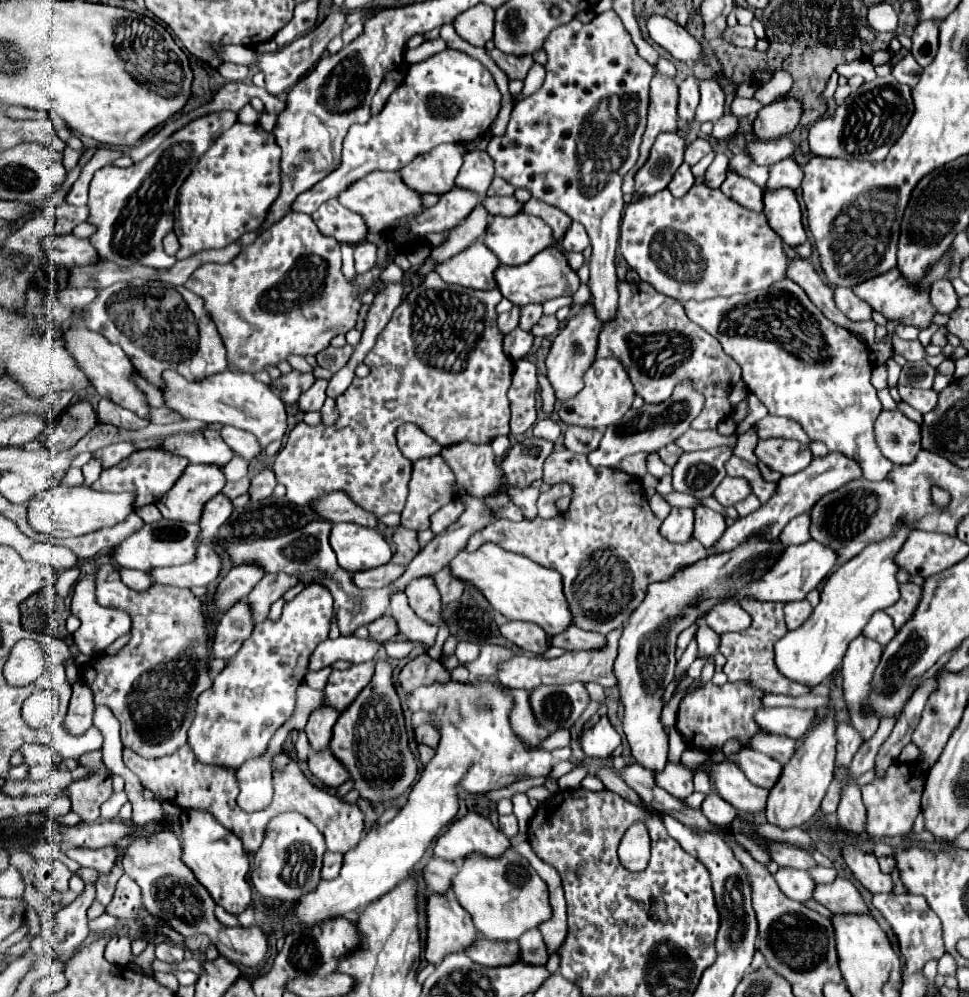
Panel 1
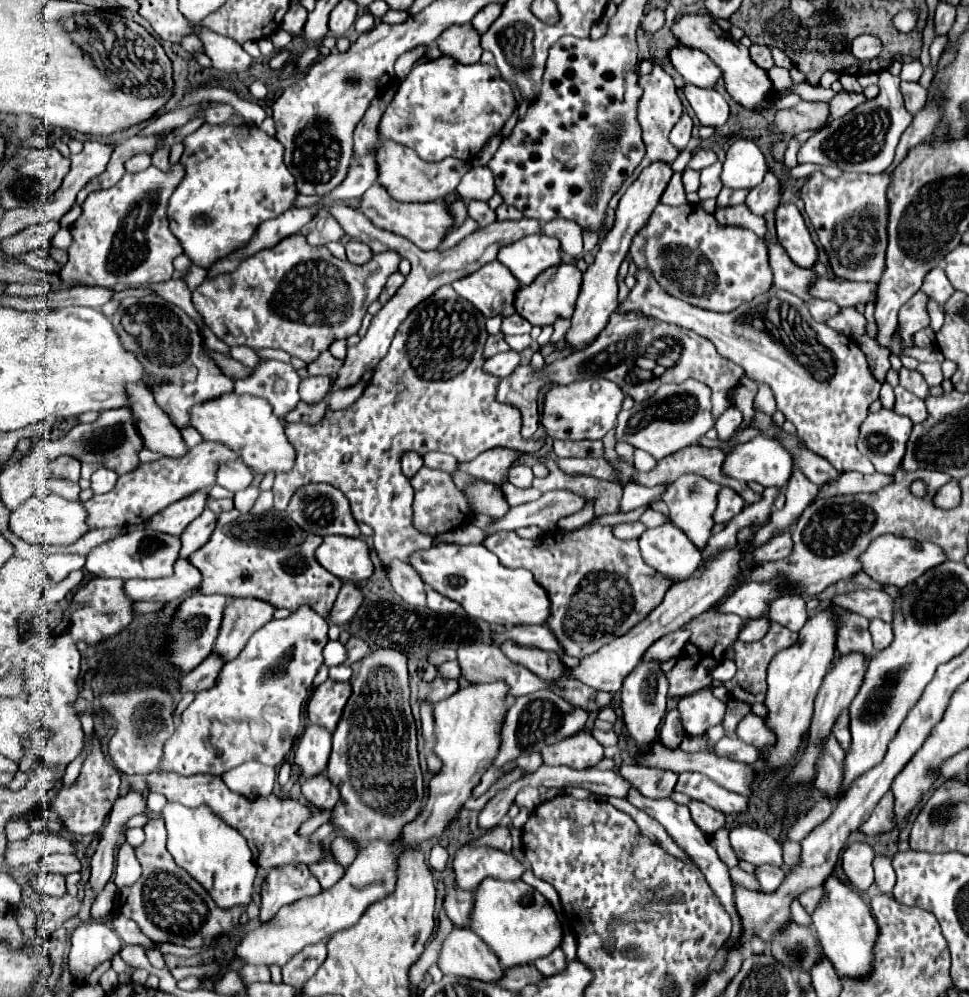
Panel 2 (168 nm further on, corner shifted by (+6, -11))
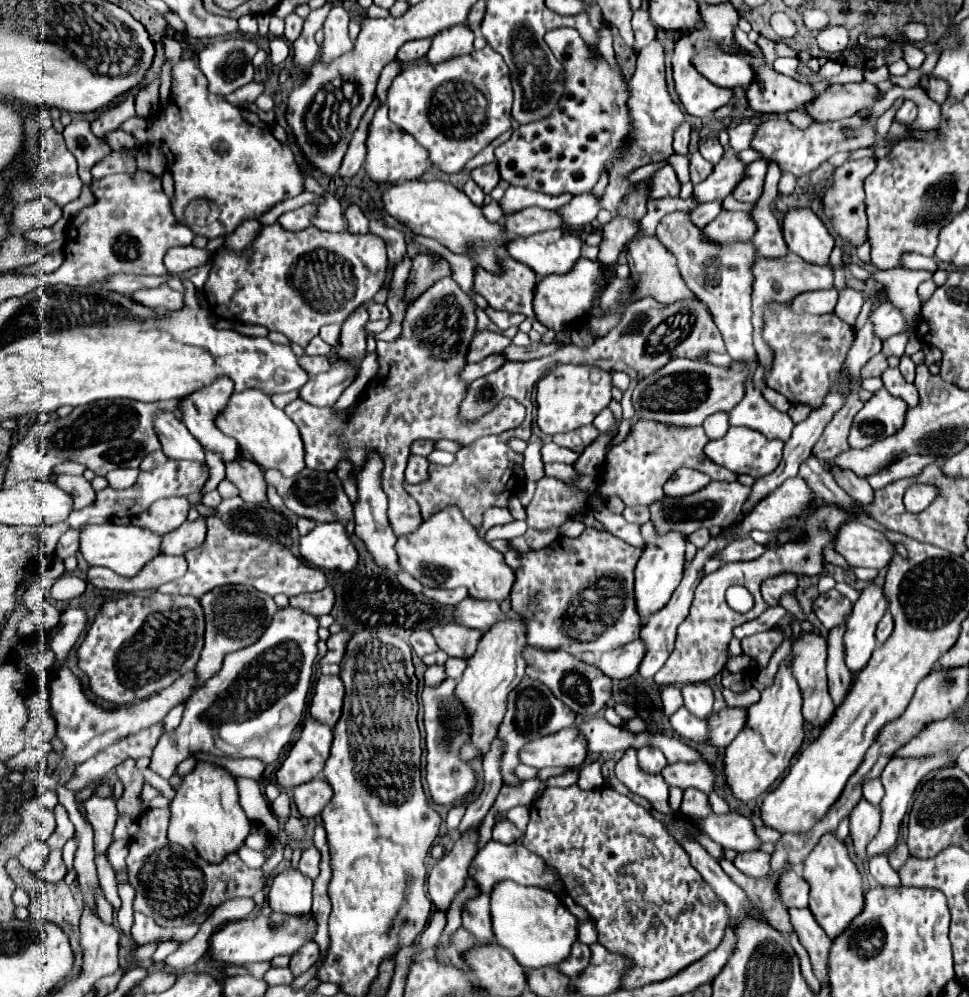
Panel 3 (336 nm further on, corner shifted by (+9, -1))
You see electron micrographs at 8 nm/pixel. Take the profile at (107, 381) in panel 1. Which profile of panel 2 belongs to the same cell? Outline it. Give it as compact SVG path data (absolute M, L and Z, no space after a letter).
M131 386L131 406L127 408L135 410L137 430L149 450L157 450L175 458L187 452L177 426L155 404L151 392L145 386Z

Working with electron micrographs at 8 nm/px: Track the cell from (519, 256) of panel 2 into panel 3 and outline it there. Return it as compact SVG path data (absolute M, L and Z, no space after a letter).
M556 228L546 230L528 238L514 238L508 242L508 254L530 266L538 276L550 276L550 274L568 274L576 260L580 260L582 252L582 238L568 230L568 228Z

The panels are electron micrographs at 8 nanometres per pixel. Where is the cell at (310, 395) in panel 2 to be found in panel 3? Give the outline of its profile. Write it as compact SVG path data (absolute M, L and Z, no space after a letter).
M302 354L300 356L300 366L310 374L310 376L316 376L320 372L328 372L332 362L328 356L308 356L308 354Z

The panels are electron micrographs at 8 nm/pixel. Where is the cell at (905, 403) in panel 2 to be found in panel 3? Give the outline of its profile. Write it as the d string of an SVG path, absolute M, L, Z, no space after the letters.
M886 368L886 370L882 372L882 382L884 382L884 388L886 388L890 394L902 398L908 406L914 406L914 404L918 402L918 392L916 392L914 384L906 382L898 368Z

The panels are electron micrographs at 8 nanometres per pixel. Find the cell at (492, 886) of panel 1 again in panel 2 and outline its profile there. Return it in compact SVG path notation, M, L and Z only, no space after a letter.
M485 878L473 890L473 910L469 914L469 928L499 956L501 966L517 966L533 962L535 958L553 952L563 938L559 918L553 906L529 884L503 882Z

